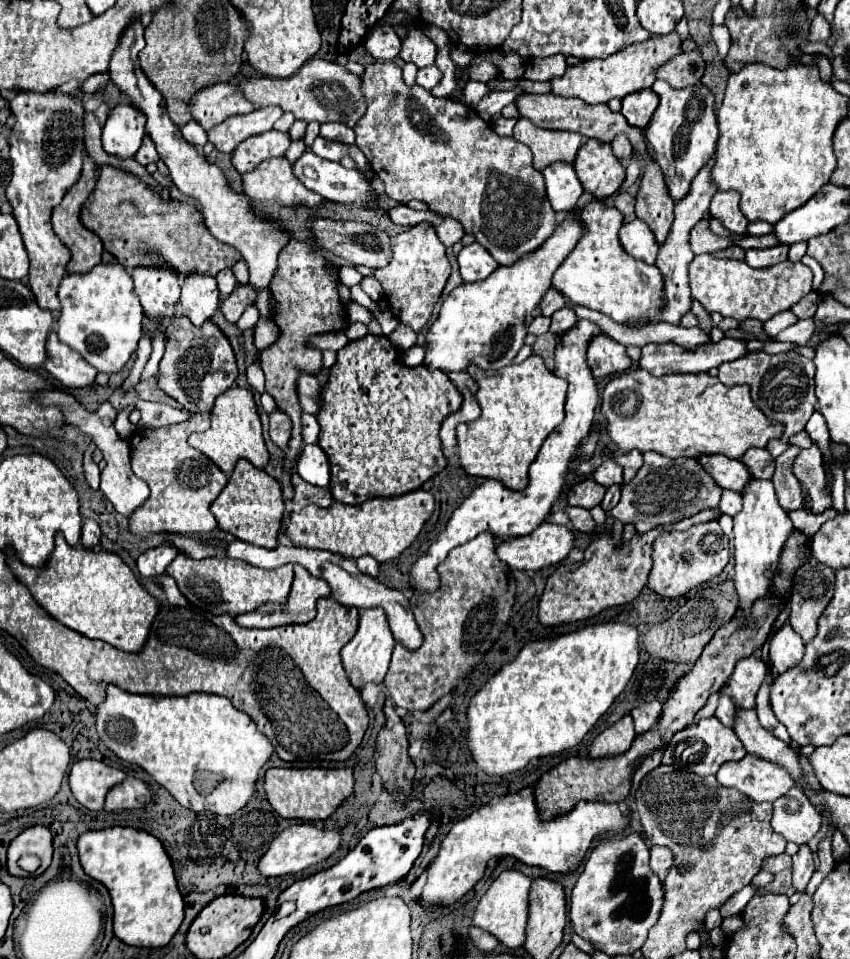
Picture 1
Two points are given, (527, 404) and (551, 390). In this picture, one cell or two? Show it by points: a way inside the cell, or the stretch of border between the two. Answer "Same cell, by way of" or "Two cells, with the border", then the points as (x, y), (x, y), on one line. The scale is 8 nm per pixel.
Same cell, by way of (539, 401)

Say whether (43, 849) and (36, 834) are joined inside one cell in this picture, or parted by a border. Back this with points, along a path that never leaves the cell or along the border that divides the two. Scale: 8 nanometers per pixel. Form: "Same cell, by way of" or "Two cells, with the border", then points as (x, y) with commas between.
Same cell, by way of (40, 842)

